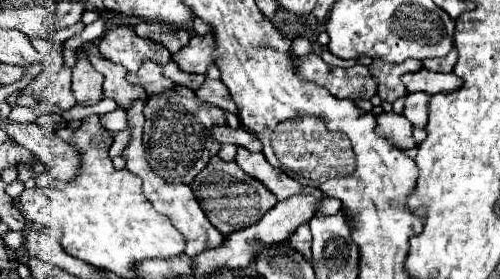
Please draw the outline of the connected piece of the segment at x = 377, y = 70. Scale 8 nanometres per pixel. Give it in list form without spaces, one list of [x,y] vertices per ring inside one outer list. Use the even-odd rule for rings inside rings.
[[[375,59],[371,65],[369,65],[369,71],[373,71],[373,77],[377,79],[379,87],[377,87],[377,95],[383,99],[383,101],[389,101],[393,103],[395,99],[399,97],[405,97],[409,95],[405,91],[405,85],[401,83],[401,77],[405,73],[415,73],[423,69],[421,61],[417,59],[407,59],[403,63],[385,63],[381,59]]]

